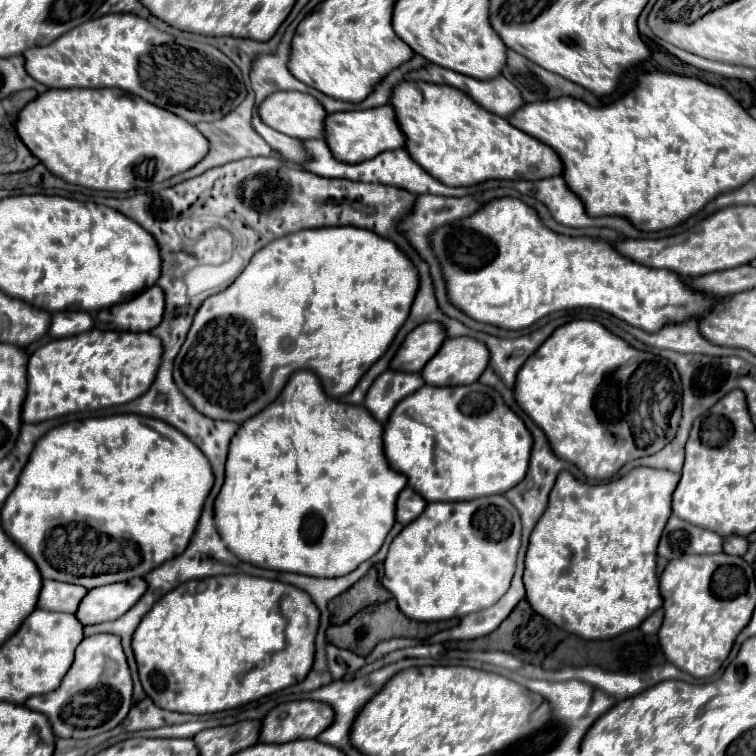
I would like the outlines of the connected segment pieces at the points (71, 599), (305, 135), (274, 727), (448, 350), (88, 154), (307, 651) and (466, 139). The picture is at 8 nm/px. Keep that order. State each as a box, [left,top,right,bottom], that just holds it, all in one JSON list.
[[37,580,87,614],[259,92,327,140],[259,700,333,742],[419,338,489,386],[15,88,209,192],[131,574,317,714],[389,80,563,186]]

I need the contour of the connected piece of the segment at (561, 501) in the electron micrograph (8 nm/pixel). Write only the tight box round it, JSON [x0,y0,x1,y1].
[523,468,679,638]

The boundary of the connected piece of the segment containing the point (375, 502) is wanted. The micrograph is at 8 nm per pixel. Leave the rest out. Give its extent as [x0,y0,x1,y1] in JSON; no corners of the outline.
[213,372,407,576]

